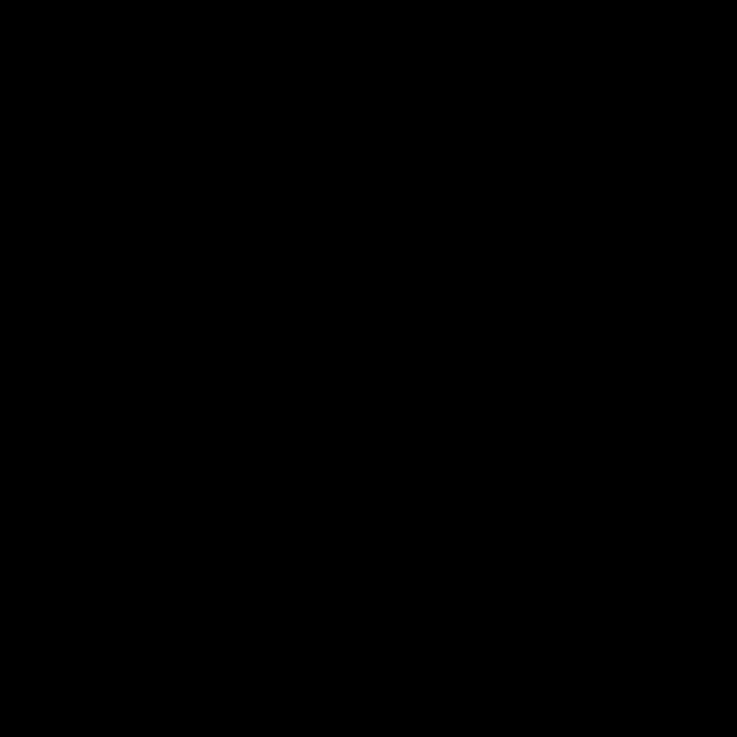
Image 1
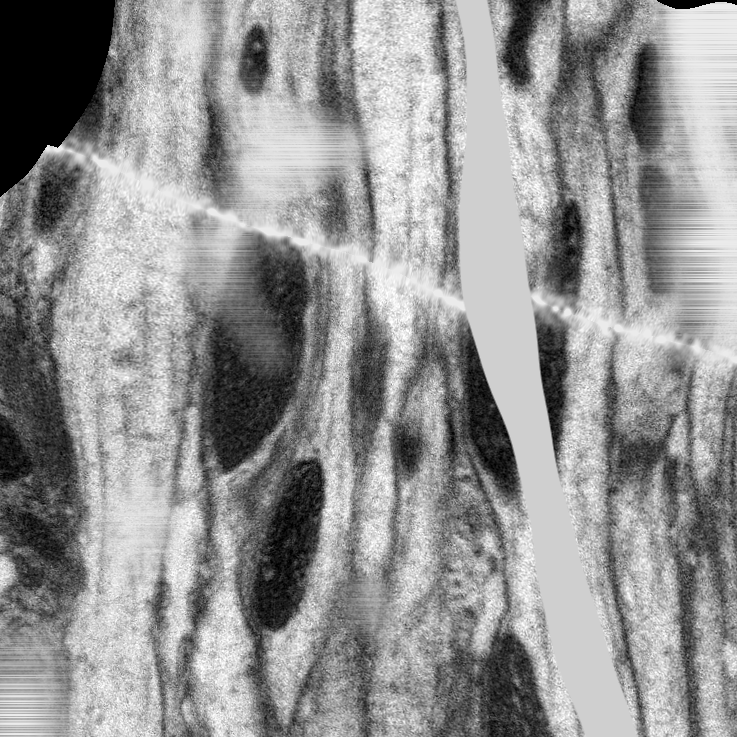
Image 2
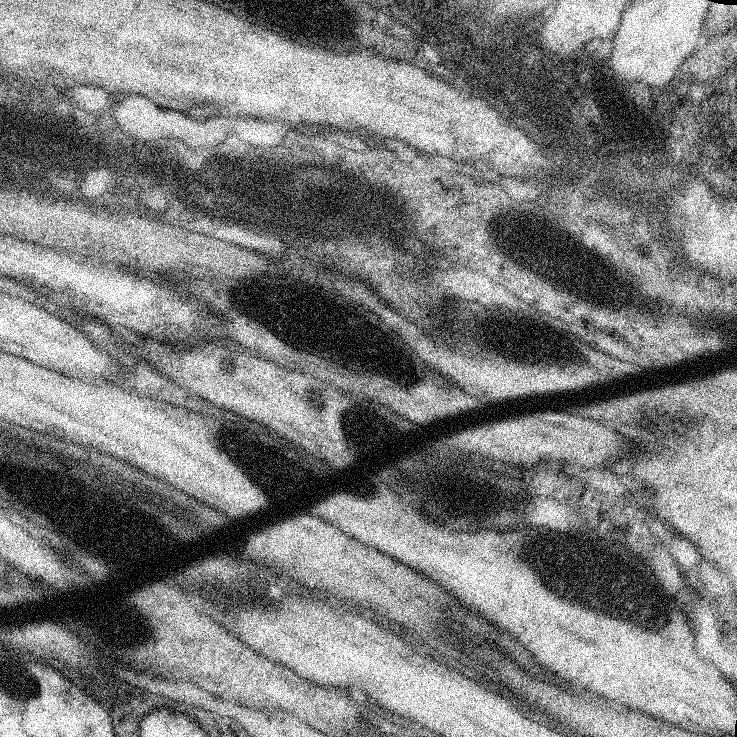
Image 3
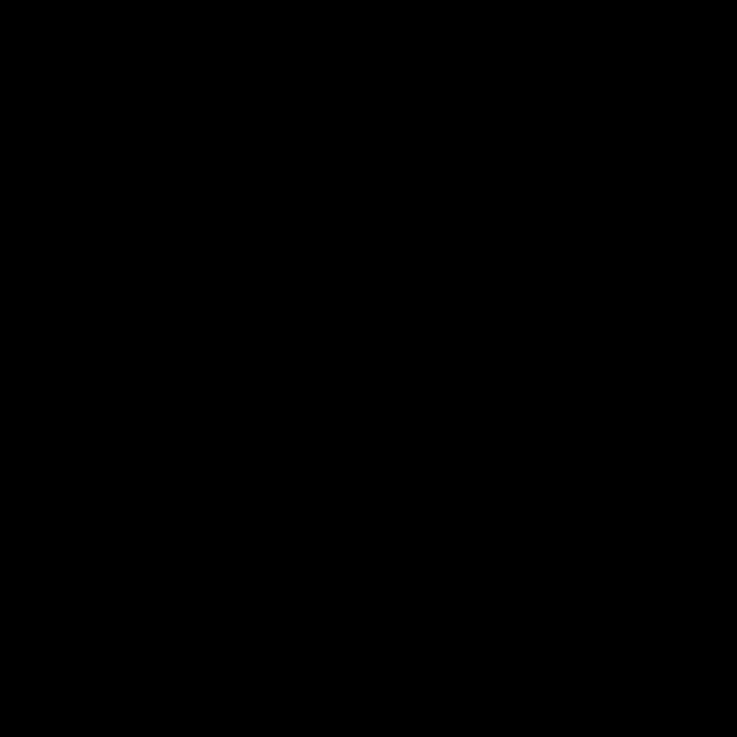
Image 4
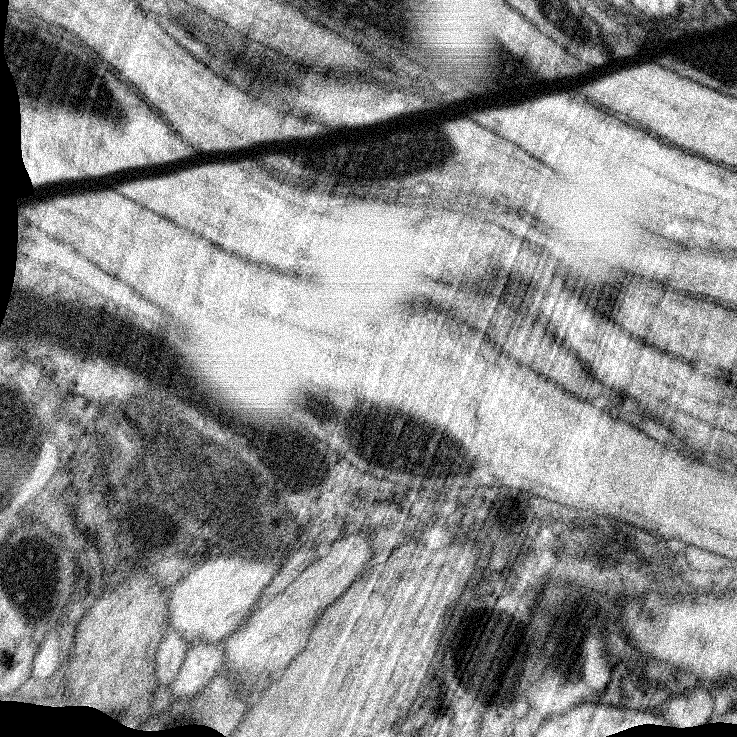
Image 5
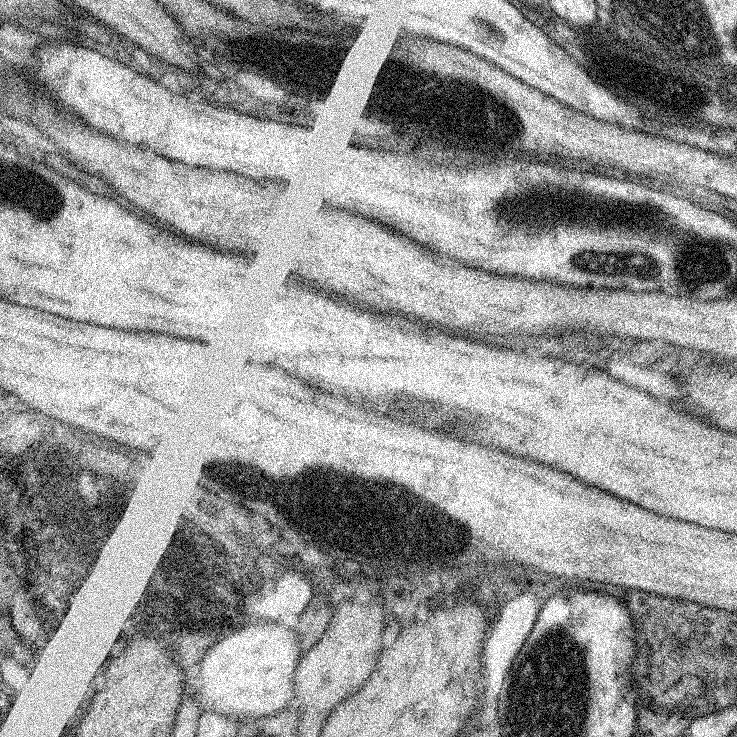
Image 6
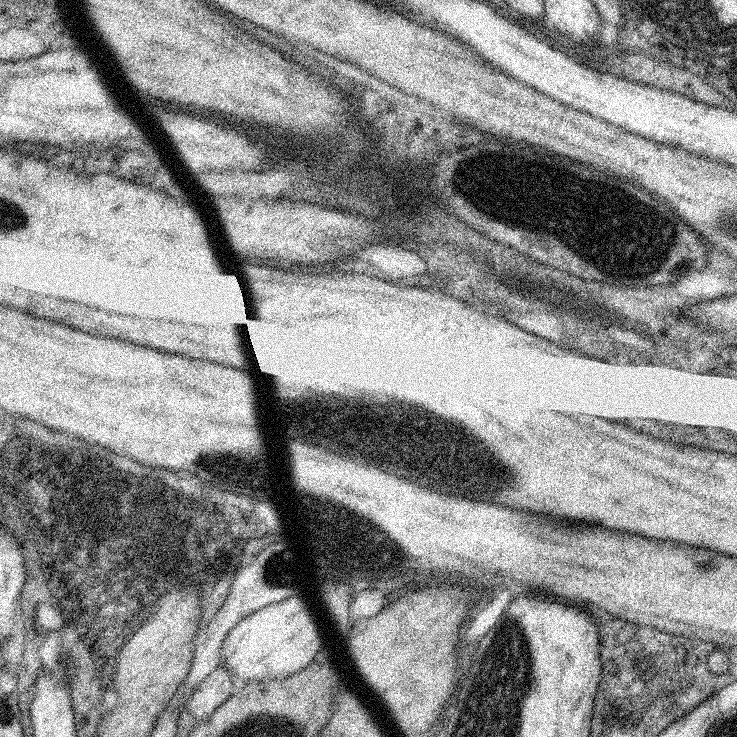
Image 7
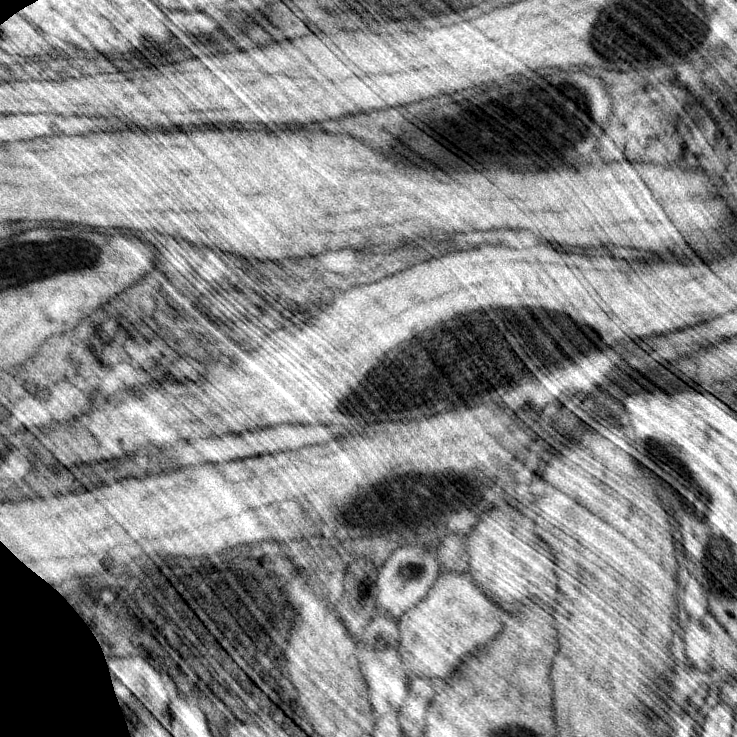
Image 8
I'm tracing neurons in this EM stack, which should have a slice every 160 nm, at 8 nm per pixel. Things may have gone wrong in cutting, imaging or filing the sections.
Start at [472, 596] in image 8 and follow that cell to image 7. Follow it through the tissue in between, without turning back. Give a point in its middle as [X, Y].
[279, 639]

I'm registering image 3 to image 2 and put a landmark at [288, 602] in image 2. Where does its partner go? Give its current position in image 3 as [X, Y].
[570, 373]

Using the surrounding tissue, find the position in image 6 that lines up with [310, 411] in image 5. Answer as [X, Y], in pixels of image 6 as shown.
[267, 494]

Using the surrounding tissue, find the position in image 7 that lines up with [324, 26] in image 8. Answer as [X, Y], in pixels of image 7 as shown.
[500, 53]

